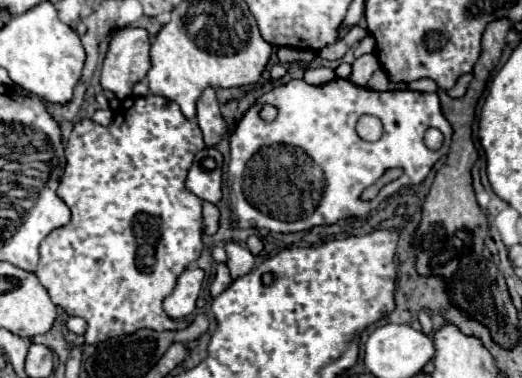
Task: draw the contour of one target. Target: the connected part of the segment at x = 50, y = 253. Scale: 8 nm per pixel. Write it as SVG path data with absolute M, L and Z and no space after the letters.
M145 95L145 97L127 97L121 101L121 105L115 109L113 113L113 123L103 127L103 125L97 125L93 123L91 119L83 119L83 121L77 121L75 127L73 127L73 133L67 141L67 147L65 147L65 157L67 157L67 165L65 165L65 173L63 173L63 179L59 183L59 189L57 189L57 195L65 201L65 205L71 209L73 217L71 217L71 223L65 225L65 227L59 227L55 229L51 235L45 237L45 241L41 243L41 259L39 259L39 267L37 267L37 277L41 279L41 283L45 285L45 289L49 291L51 299L55 305L63 307L67 315L75 315L75 317L81 317L87 321L87 331L85 331L85 341L87 343L99 343L99 341L105 341L105 339L111 339L111 337L121 337L121 335L129 335L133 331L139 331L139 329L153 329L153 331L175 331L184 329L192 320L186 319L183 321L174 321L169 319L169 315L163 311L163 297L167 297L173 287L175 287L175 281L177 277L191 265L199 259L199 253L203 249L203 243L201 243L201 199L197 195L193 195L191 191L187 191L185 187L185 177L187 177L187 171L193 163L193 157L197 151L205 149L205 143L203 143L203 133L197 125L195 119L185 119L179 105L175 101L169 101L165 97L157 97L157 95Z

